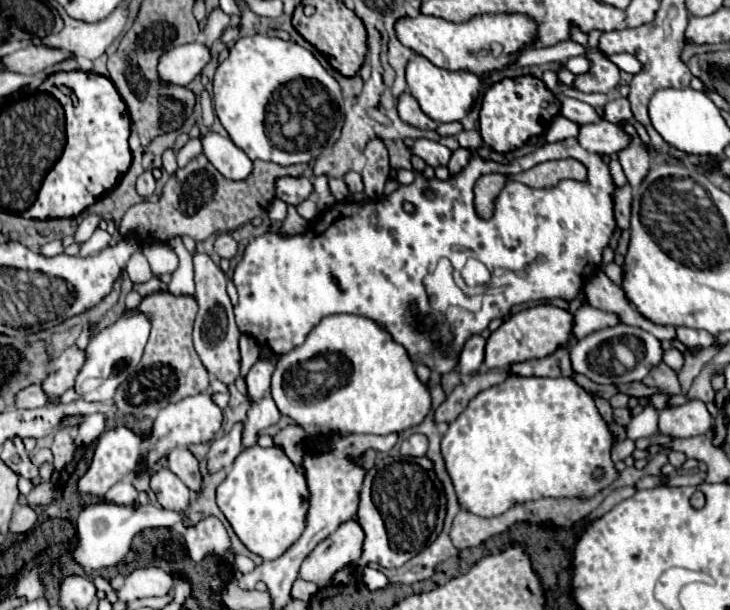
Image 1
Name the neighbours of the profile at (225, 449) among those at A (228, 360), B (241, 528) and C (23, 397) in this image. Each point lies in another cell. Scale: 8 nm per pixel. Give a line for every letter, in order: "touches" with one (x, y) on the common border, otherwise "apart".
A: apart
B: touches (235, 458)
C: apart

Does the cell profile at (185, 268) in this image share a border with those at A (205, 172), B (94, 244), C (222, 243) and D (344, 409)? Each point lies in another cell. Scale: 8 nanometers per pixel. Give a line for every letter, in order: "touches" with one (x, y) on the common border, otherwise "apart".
A: touches (174, 236)
B: apart
C: apart
D: apart

